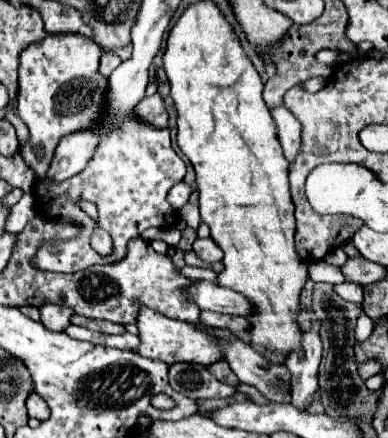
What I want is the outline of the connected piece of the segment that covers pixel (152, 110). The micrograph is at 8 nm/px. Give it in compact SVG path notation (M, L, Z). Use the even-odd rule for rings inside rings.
M159 93L145 97L137 107L135 107L135 117L139 123L151 125L151 127L159 127L165 129L167 127L167 111L163 105L163 99Z

